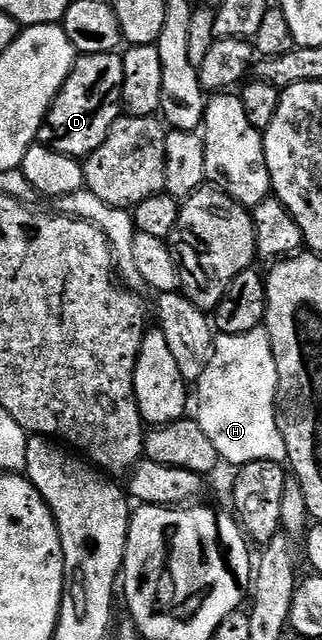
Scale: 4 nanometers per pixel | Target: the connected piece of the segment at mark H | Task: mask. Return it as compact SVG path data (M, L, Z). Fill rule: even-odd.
M260 328L244 334L219 334L211 348L211 358L205 372L199 377L199 414L197 421L200 428L213 440L220 459L224 463L232 462L238 468L253 460L287 462L285 440L277 428L275 415L275 397L277 396L277 364L273 360L273 348L269 344L266 329Z

